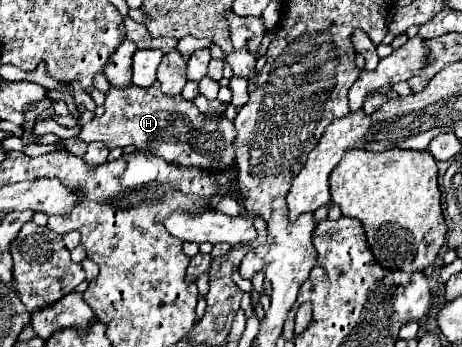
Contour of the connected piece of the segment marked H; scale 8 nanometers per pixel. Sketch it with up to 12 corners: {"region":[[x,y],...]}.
{"region":[[110,87],[78,139],[178,167],[236,167],[234,123],[182,95]]}

